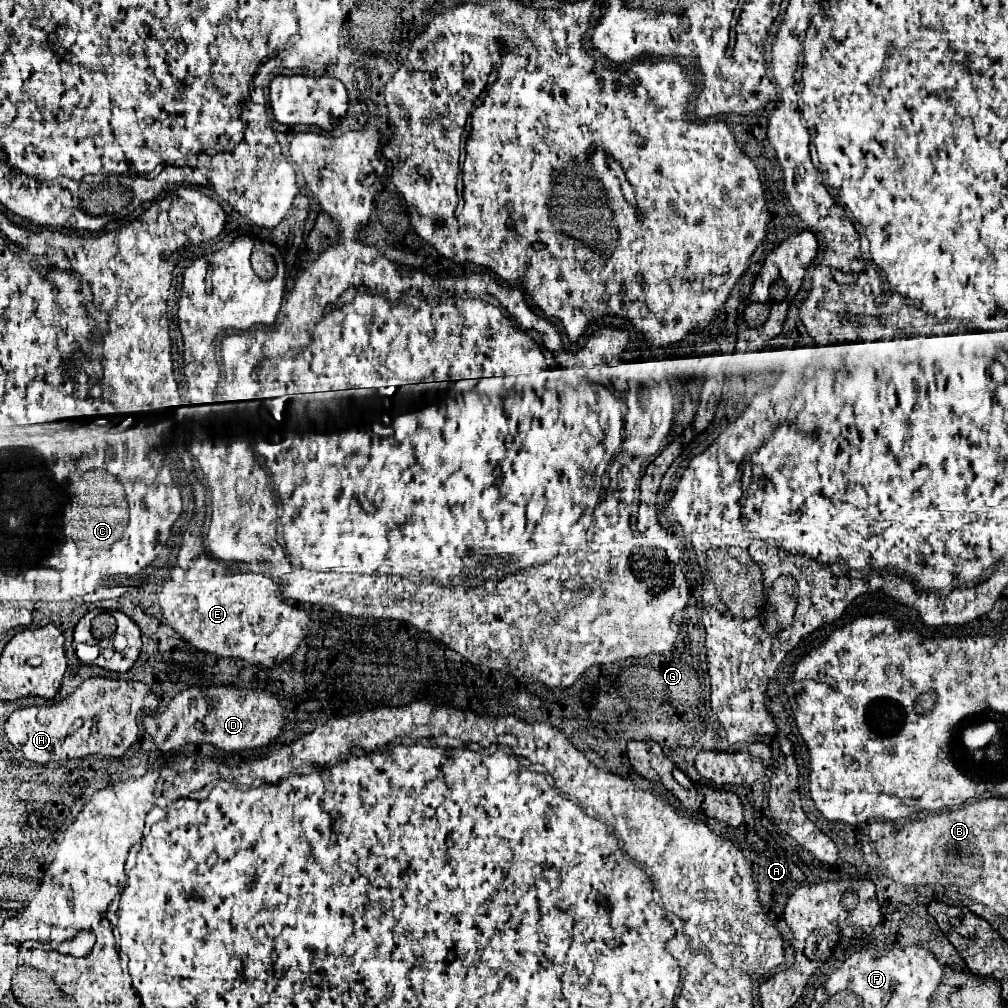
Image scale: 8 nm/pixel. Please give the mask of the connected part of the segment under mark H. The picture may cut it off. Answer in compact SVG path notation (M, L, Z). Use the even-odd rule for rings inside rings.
M95 676L84 680L74 693L56 705L30 705L16 709L8 717L4 731L8 741L16 749L20 749L26 755L26 759L36 763L64 761L86 755L120 757L126 753L132 741L136 741L138 711L156 710L157 706L156 695L143 682ZM78 718L83 721L82 725L78 723L76 729L74 723Z

